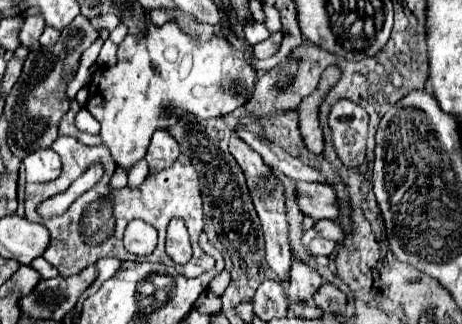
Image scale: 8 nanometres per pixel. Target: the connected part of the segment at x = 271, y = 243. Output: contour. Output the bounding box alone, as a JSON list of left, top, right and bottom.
[230,135,292,283]

